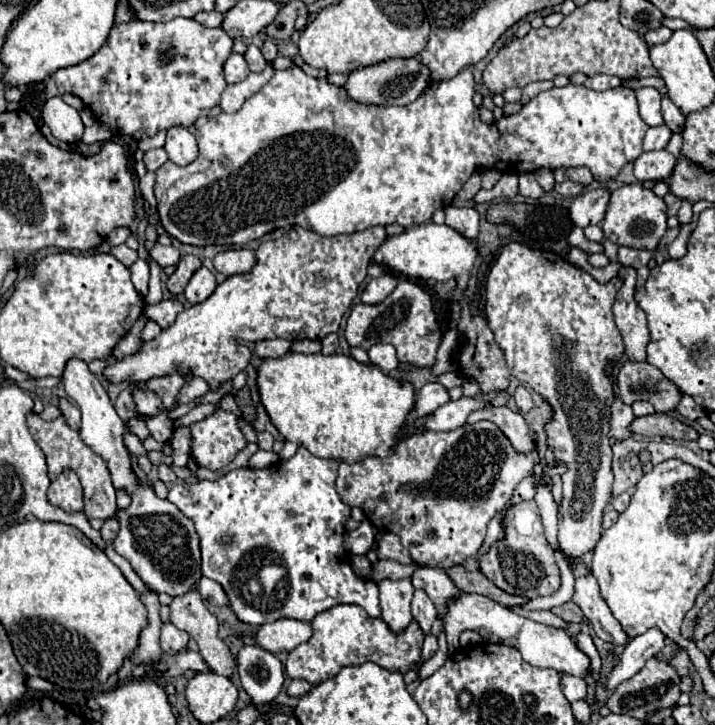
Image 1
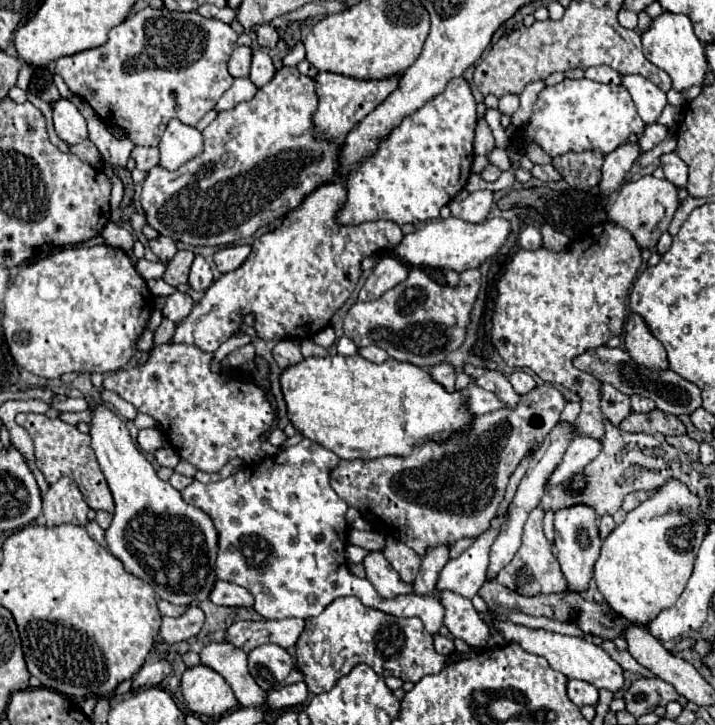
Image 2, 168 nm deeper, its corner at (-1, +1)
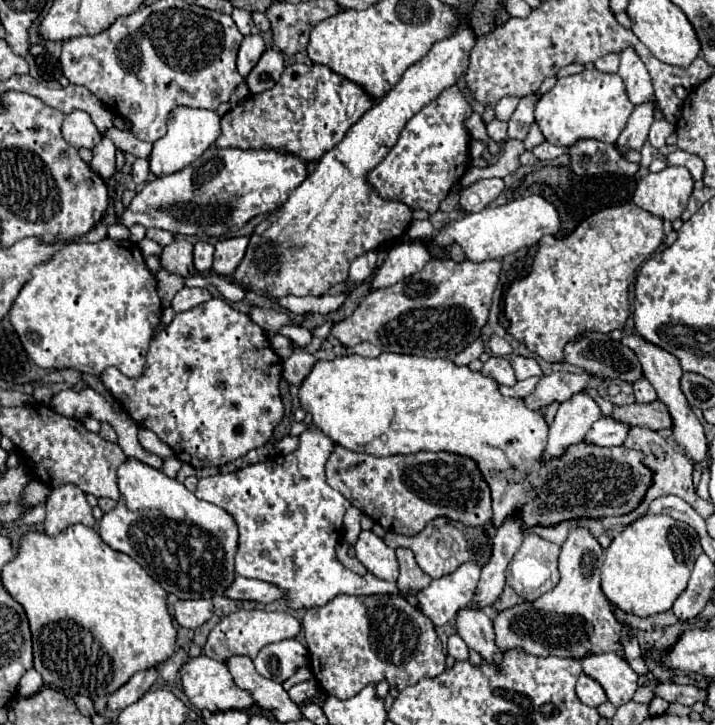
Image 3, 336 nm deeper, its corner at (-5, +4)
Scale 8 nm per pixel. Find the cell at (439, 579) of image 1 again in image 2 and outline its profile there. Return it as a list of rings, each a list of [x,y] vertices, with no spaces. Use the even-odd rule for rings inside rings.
[[[452,591],[442,593],[442,605],[446,607],[444,625],[456,637],[466,641],[470,647],[484,647],[490,639],[490,629],[478,611],[472,607],[472,601],[460,597]]]

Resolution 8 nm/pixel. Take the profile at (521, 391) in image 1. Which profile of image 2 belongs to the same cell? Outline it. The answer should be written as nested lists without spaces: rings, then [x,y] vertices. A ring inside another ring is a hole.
[[[512,371],[508,377],[510,377],[510,383],[512,383],[512,387],[514,387],[514,391],[516,391],[518,395],[524,395],[524,393],[528,393],[530,389],[536,387],[532,375],[526,373],[526,371]]]

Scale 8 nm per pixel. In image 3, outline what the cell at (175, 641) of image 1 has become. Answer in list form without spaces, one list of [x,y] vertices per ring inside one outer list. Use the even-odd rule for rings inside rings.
[[[178,600],[174,604],[174,618],[182,628],[196,630],[212,618],[210,600]]]

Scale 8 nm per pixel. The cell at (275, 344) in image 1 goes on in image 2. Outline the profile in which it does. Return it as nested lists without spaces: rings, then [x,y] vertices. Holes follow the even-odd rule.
[[[280,341],[272,353],[280,369],[288,369],[290,365],[296,365],[304,359],[300,353],[300,345],[296,341]]]

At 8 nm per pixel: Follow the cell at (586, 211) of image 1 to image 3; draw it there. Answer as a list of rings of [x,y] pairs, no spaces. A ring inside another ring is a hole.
[[[642,104],[634,108],[634,114],[628,118],[628,124],[616,142],[616,150],[620,156],[626,156],[628,150],[640,150],[644,146],[650,124],[654,122],[654,110],[654,104]]]

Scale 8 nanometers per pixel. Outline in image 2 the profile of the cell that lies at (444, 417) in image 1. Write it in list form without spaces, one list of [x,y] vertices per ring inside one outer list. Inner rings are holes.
[[[480,387],[464,389],[464,399],[468,403],[468,409],[474,415],[484,415],[484,413],[490,413],[490,411],[504,407],[502,401],[492,391],[486,391],[486,389],[480,389]]]

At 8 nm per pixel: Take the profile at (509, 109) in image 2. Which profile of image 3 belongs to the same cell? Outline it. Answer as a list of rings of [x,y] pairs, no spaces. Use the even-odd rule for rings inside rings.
[[[506,96],[506,98],[502,98],[502,100],[494,106],[496,118],[498,118],[498,120],[508,120],[508,118],[512,116],[512,112],[516,110],[518,102],[520,102],[520,98],[516,98],[516,96]]]

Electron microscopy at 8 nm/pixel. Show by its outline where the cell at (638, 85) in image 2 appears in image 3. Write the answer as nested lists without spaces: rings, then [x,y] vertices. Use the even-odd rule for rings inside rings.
[[[626,48],[620,60],[620,78],[626,84],[626,92],[632,104],[646,104],[646,102],[654,102],[656,104],[656,94],[654,94],[654,86],[650,80],[650,74],[646,70],[646,66],[642,64],[642,60],[638,58],[638,54],[632,48]]]

